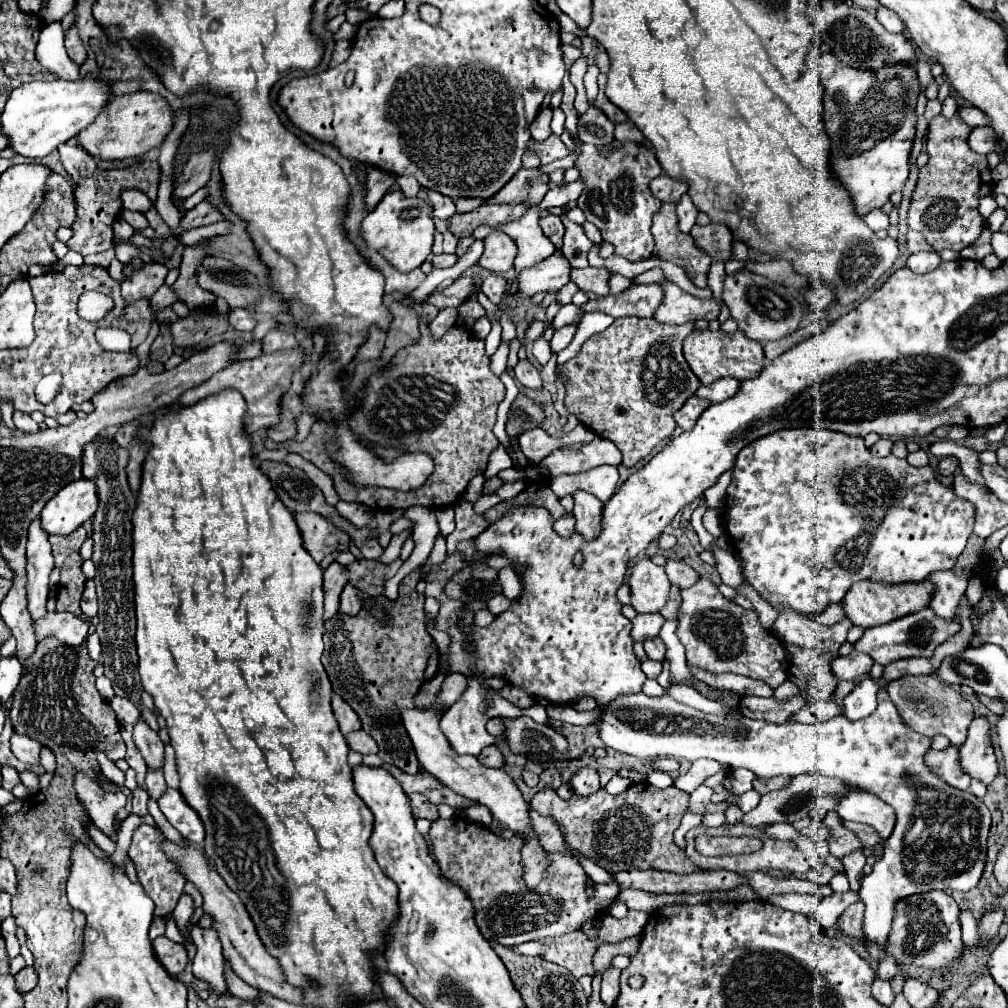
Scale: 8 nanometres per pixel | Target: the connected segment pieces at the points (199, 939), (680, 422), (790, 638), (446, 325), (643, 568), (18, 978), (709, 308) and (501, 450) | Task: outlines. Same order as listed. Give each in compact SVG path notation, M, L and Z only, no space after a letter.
M199 922L191 928L191 940L197 946L197 954L193 958L193 974L217 992L225 992L227 984L223 978L223 946L219 942L215 928L201 928Z
M691 396L691 398L673 414L677 426L683 428L683 430L691 430L691 428L695 426L697 418L701 416L701 412L703 412L705 408L709 408L709 404L711 404L711 402L707 402L707 400L701 400L701 398L693 398L693 396Z
M779 608L779 618L773 624L773 634L783 642L791 642L801 648L839 652L839 646L847 640L847 632L851 626L853 622L849 618L843 618L843 622L837 622L835 626L823 626L813 618Z
M445 308L445 310L441 310L441 314L429 324L431 336L433 336L435 340L439 340L451 326L457 324L457 320L459 320L459 314L457 314L455 308Z
M651 558L639 560L629 574L631 604L637 612L657 614L669 600L671 582L663 566L651 562Z
M25 966L23 970L19 970L19 972L15 974L15 984L17 984L17 988L23 990L23 992L31 990L31 988L35 986L35 982L37 982L37 978L35 978L35 970L33 970L31 966Z
M671 280L659 282L663 290L663 300L657 306L653 318L657 322L669 322L669 324L685 324L689 320L715 320L719 316L717 302L711 300L699 300L687 292L683 292L677 284Z
M499 444L499 446L497 446L497 452L491 454L491 464L487 466L489 470L487 470L483 476L485 476L487 480L489 480L489 478L495 478L499 470L503 470L503 468L511 468L511 466L513 466L513 458L509 456L507 448L505 448L503 444Z

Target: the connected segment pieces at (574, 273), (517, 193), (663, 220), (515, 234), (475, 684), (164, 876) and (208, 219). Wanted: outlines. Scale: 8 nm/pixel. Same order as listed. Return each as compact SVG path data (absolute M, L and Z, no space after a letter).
M587 266L583 270L571 270L571 280L579 286L579 290L585 290L597 296L609 292L609 276L611 272L607 268Z
M521 168L515 174L515 178L511 178L511 182L507 182L507 186L499 190L499 194L495 194L495 198L487 198L487 204L511 204L511 202L527 200L533 206L541 202L543 196L547 194L549 190L547 182L549 182L549 176L543 174L541 170Z
M665 202L665 206L655 214L651 232L655 236L655 256L679 264L695 286L707 286L707 272L711 266L711 256L701 250L691 234L679 230L679 220L675 214L677 204Z
M531 207L529 212L519 220L505 222L499 226L479 226L473 232L473 238L484 239L487 234L501 230L501 232L509 234L518 246L518 255L514 262L515 270L519 272L521 268L535 266L541 260L553 256L553 252L555 252L553 242L549 242L547 236L543 234L543 230L539 230L539 213L538 207Z
M469 676L469 686L459 702L455 702L441 718L441 730L447 736L451 748L457 754L479 754L485 746L489 744L502 743L506 740L504 736L493 737L487 730L485 724L489 718L495 716L505 716L505 718L515 718L515 716L529 716L535 722L545 724L548 720L546 707L534 703L529 708L517 708L511 702L503 700L501 696L493 694L487 686L483 686L483 676Z
M141 824L135 834L133 834L133 842L129 848L129 858L133 860L135 868L137 868L137 876L141 880L141 886L145 888L145 892L151 896L151 900L155 902L155 914L157 916L165 916L167 912L171 912L183 892L185 886L185 878L179 872L177 864L171 862L171 858L163 852L163 832L157 826L151 824Z
M203 200L203 202L199 202L199 206L191 208L191 210L183 216L179 230L197 228L197 226L207 226L207 224L213 224L213 222L219 222L219 220L225 220L223 214L217 212L209 200Z

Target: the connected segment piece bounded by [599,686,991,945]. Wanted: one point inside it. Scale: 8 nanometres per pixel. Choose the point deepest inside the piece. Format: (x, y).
(881, 754)

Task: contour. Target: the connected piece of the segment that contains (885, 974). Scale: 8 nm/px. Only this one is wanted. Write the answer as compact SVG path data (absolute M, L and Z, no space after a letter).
M885 958L883 962L879 962L879 970L877 970L875 974L877 974L877 978L891 980L895 974L903 974L903 972L899 970L899 966L895 964L895 960L893 960L893 958Z

